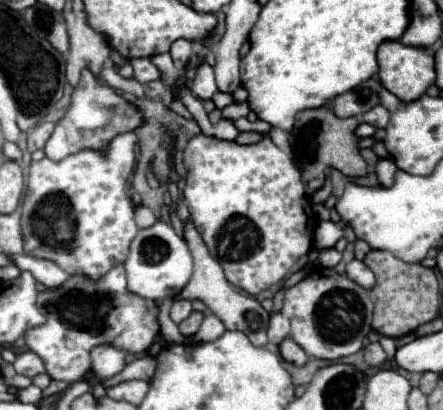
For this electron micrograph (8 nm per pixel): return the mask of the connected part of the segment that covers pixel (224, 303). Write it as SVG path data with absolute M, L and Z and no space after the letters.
M188 219L184 223L184 239L188 243L188 249L194 257L194 275L190 279L190 283L174 297L176 301L178 299L200 299L222 323L226 329L236 329L236 331L242 331L254 345L266 345L266 329L268 329L268 319L270 319L270 313L266 313L262 309L262 305L254 299L254 297L246 297L240 289L232 287L226 277L224 277L224 271L220 267L220 263L210 255L206 243L202 241L200 233L196 231L194 223Z

